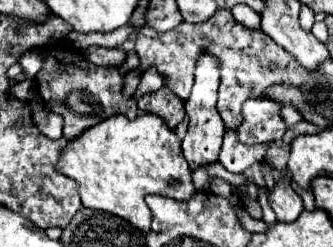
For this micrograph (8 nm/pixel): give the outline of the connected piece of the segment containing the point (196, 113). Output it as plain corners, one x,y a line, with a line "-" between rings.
201,54
199,62
197,62
197,70
195,70
195,86
193,86
193,92
191,92
189,100
185,102
185,110
187,110
187,116
189,116
189,132
181,142
183,156
185,156
191,170
195,170
199,166
205,166
205,164
217,162
217,156
221,152
225,126
223,126
221,116
215,110
217,88
219,88
217,58
211,56
211,54

